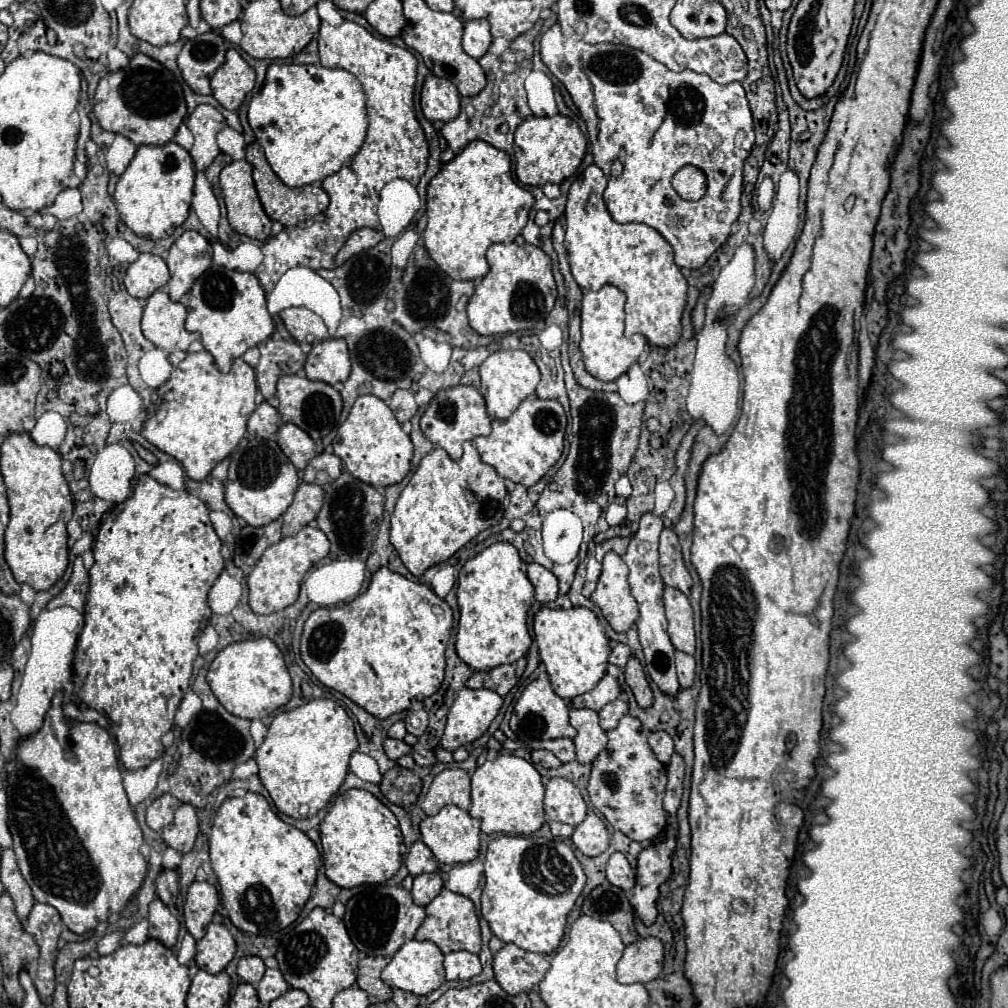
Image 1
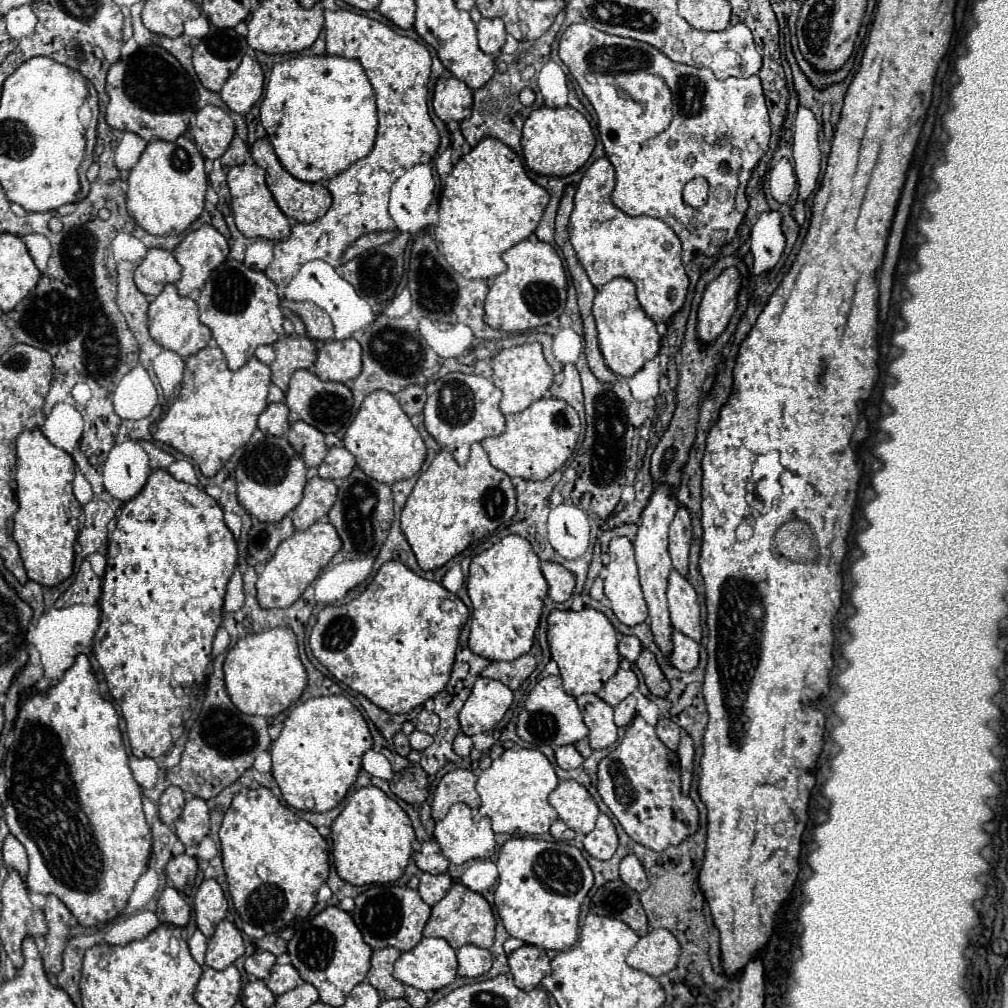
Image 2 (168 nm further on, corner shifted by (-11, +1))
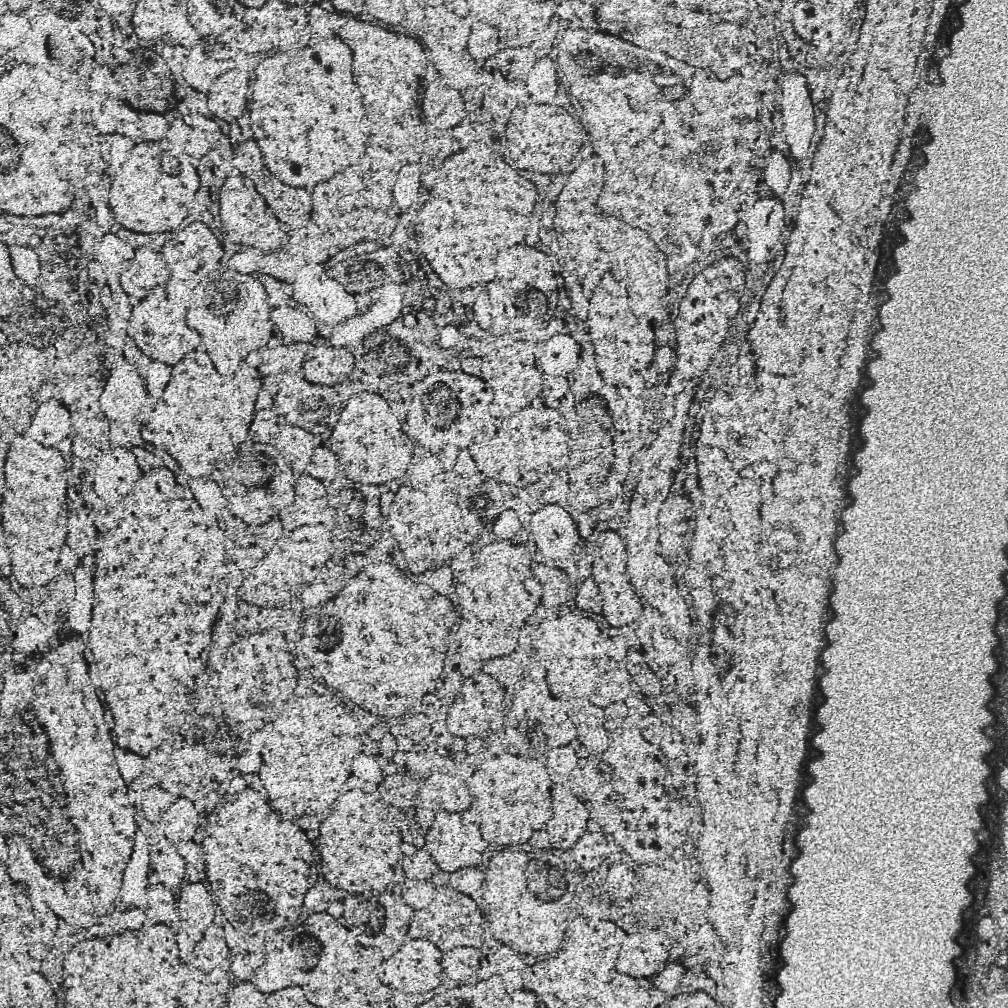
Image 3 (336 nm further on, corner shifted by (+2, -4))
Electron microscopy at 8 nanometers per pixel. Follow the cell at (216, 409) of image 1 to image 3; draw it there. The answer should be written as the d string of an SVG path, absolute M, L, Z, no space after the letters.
M194 350L174 366L162 402L156 402L148 424L142 428L142 438L168 452L186 476L194 480L208 478L214 472L214 462L234 452L244 440L256 410L263 410L256 409L260 392L262 376L248 362L242 362L238 372L226 378L214 370L202 350Z

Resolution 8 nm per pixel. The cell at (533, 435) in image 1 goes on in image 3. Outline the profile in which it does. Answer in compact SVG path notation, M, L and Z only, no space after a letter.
M534 402L510 418L498 420L498 432L494 440L488 446L472 446L470 454L476 460L480 472L488 478L522 488L534 484L560 460L568 446L568 440L570 432L560 412Z

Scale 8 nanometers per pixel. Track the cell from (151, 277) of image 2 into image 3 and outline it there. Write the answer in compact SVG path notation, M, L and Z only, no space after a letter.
M138 248L128 270L120 276L120 286L132 300L144 300L154 286L164 286L168 276L170 272L160 252Z

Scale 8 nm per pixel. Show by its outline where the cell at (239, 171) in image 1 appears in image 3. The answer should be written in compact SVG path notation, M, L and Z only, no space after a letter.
M228 176L224 180L222 190L220 190L220 214L218 218L227 239L238 244L238 246L274 252L286 244L284 224L272 216L266 202L258 194L256 184L246 176Z

